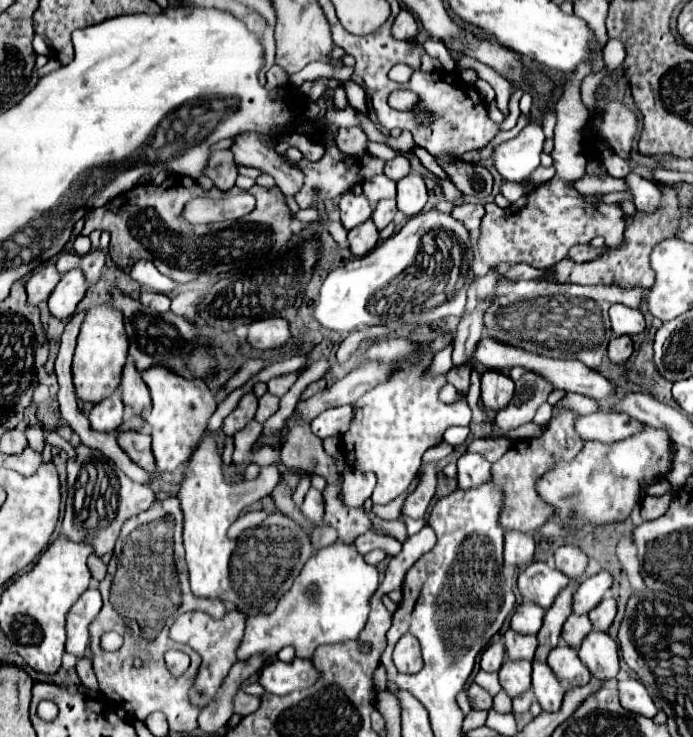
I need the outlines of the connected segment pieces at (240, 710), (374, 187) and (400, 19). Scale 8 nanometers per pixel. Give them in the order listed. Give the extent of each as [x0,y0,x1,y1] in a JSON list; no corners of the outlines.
[[234,691,260,717],[362,175,396,207],[392,9,418,41]]

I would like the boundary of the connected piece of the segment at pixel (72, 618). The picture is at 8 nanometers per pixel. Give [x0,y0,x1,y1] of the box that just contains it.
[66,589,102,657]

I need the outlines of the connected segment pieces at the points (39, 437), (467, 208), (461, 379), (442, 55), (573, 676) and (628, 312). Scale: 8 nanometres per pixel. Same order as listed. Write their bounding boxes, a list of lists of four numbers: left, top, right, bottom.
[[26,423,44,453],[451,204,485,233],[448,363,470,399],[424,39,456,73],[548,643,592,687],[610,305,644,335]]

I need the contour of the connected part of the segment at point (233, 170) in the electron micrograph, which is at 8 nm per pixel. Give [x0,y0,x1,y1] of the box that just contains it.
[204,149,238,191]

